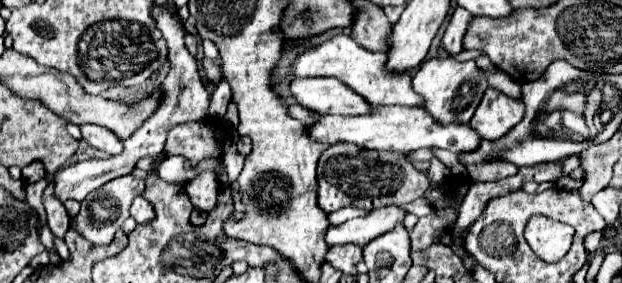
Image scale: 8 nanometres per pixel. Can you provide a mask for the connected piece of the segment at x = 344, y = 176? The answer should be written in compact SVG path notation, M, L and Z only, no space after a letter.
M334 144L322 152L318 160L318 206L324 212L334 212L344 206L356 206L362 210L394 204L404 206L420 198L430 180L418 172L402 154L374 152L354 144Z

